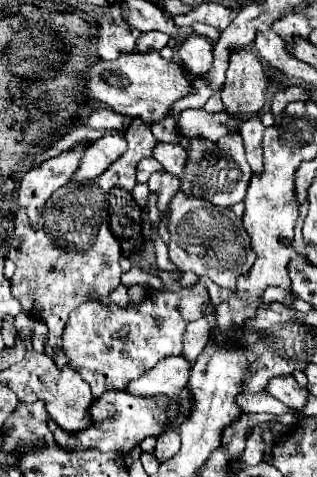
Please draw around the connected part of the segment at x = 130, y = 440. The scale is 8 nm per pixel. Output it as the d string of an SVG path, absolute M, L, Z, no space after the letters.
M106 391L100 399L92 403L92 415L96 415L96 423L88 427L88 431L78 431L76 435L68 435L66 431L60 431L52 419L48 421L50 431L54 433L56 443L66 449L66 451L86 451L86 449L96 449L96 451L118 451L118 453L128 453L134 445L144 441L146 437L158 437L166 431L168 423L172 417L166 417L166 407L178 413L178 401L166 395L154 395L154 397L134 397L126 393L114 393Z

